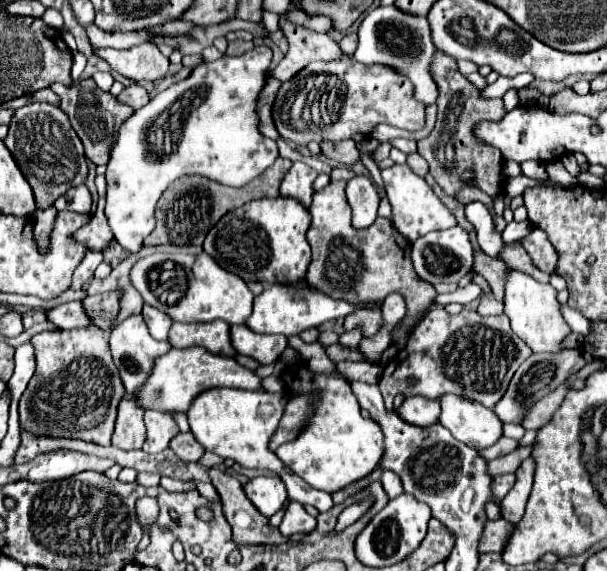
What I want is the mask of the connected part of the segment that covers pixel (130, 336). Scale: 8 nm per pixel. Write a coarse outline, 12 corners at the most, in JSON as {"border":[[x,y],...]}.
{"border":[[141,315],[111,329],[113,363],[127,395],[151,359],[171,345],[149,335]]}

